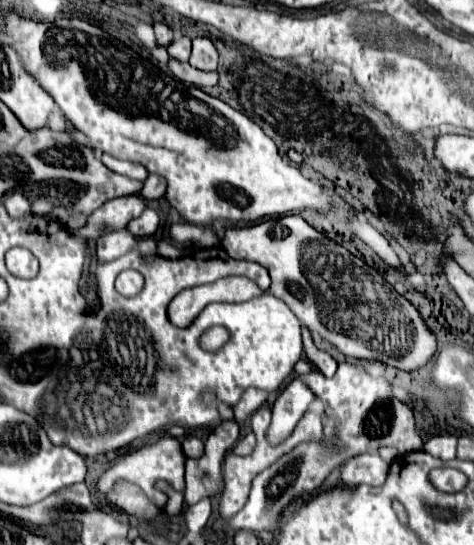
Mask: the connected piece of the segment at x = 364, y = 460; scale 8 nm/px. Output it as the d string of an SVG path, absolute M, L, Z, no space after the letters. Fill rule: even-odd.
M363 453L349 459L341 467L341 485L383 485L387 479L389 465L381 459L379 453Z

